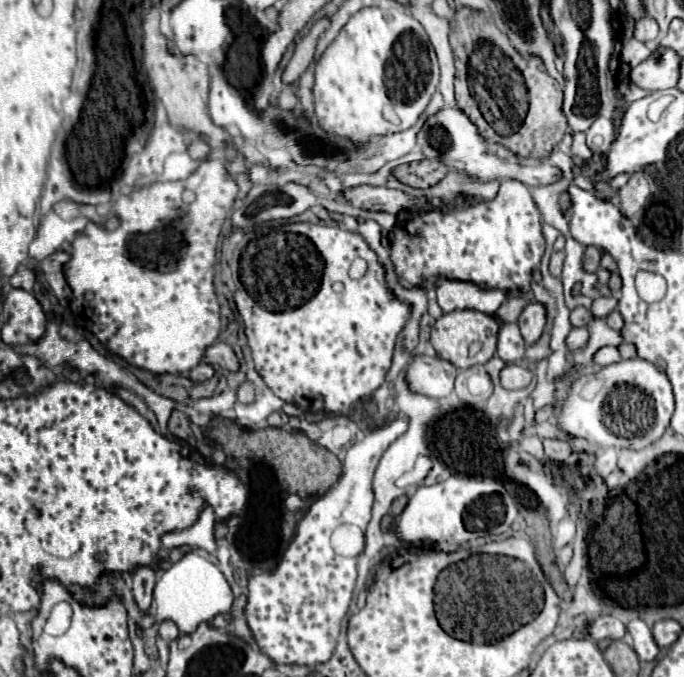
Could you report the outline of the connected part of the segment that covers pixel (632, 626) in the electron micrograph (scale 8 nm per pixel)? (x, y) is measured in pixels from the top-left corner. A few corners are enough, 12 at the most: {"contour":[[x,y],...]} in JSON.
{"contour":[[642,621],[628,623],[640,661],[654,661],[660,653],[652,629]]}

